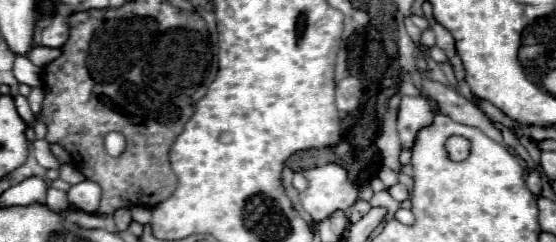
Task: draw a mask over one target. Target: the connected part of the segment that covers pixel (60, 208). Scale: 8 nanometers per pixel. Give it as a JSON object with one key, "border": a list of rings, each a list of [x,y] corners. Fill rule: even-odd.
{"border":[[[49,188],[45,204],[47,204],[51,210],[55,210],[55,212],[65,212],[65,210],[71,208],[71,204],[69,204],[69,200],[67,200],[67,194],[61,192],[61,190],[55,190],[55,188]]]}

